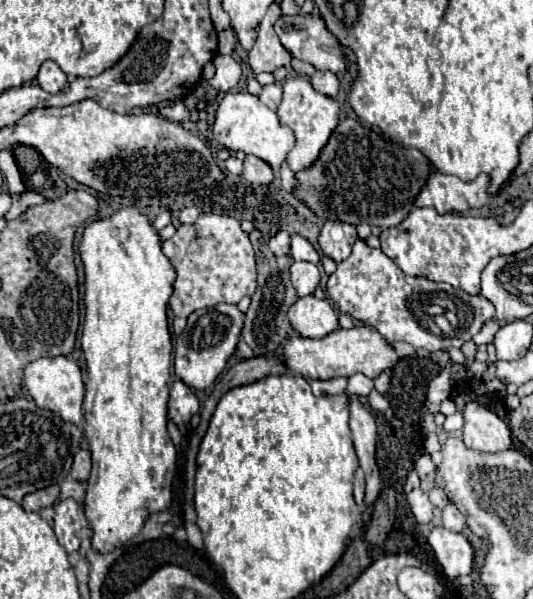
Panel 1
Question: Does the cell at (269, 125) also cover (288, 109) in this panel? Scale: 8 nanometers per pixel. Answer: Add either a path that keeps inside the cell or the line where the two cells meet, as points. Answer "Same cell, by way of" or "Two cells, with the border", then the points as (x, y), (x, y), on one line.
Two cells, with the border (275, 110), (280, 123), (289, 127), (295, 137), (294, 147), (292, 147), (291, 151), (288, 151), (285, 161)

